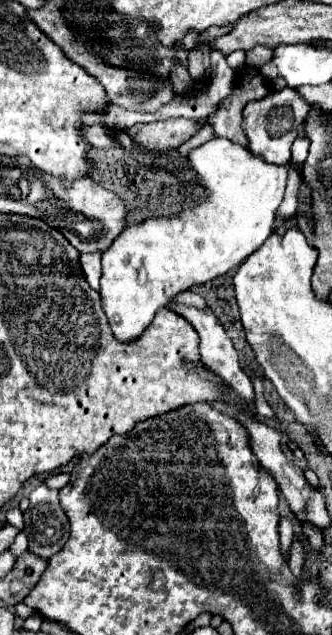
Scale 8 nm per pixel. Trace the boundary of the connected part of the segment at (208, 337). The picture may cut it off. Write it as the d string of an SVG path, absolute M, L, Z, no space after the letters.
M170 302L168 304L174 312L178 312L180 316L184 316L192 326L194 326L194 330L198 332L198 336L200 336L200 346L198 346L198 350L200 350L200 360L206 364L206 368L210 368L210 372L214 372L216 376L220 376L224 382L228 382L228 386L244 400L244 402L254 402L254 388L252 388L252 382L250 382L250 378L246 376L246 372L242 370L242 366L240 366L240 362L238 362L238 352L234 350L234 346L232 346L232 340L228 338L228 334L224 332L224 328L222 328L222 324L220 324L220 320L210 312L210 310L196 310L196 308L188 308L188 306L180 306L180 304L174 304L174 302Z

